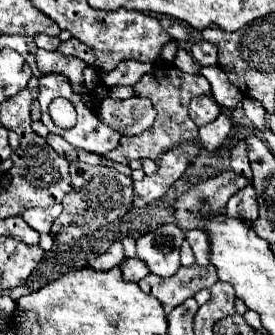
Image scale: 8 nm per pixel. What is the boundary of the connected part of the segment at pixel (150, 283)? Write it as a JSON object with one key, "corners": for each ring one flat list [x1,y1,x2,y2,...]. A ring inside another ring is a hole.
{"corners":[[180,266,178,272,170,278,158,278,154,274,148,274,146,278,142,278,138,282,138,286,154,296,166,314,170,314,176,306,180,306,184,300,192,298,196,292,200,292,202,288,210,288,218,282,216,270,212,266,190,266,184,268]]}

